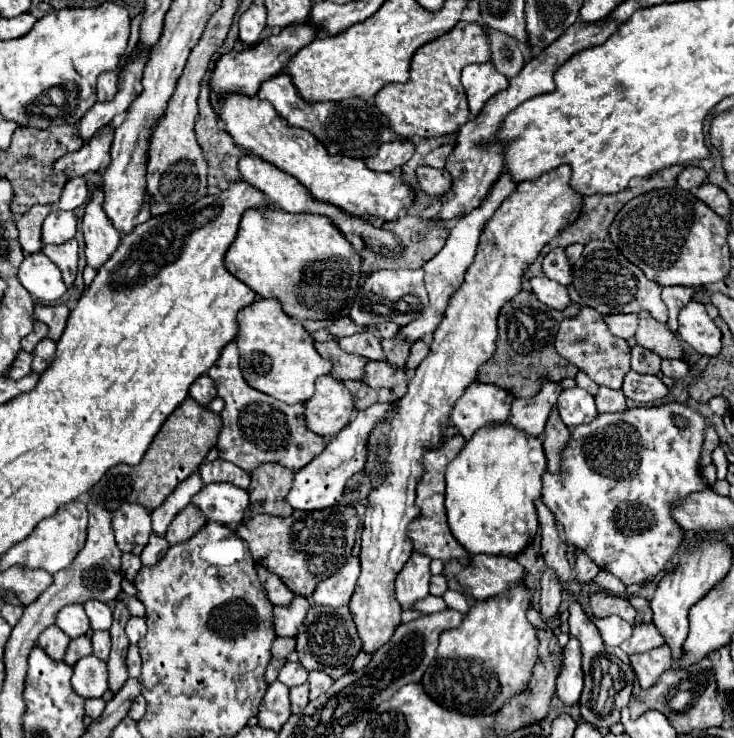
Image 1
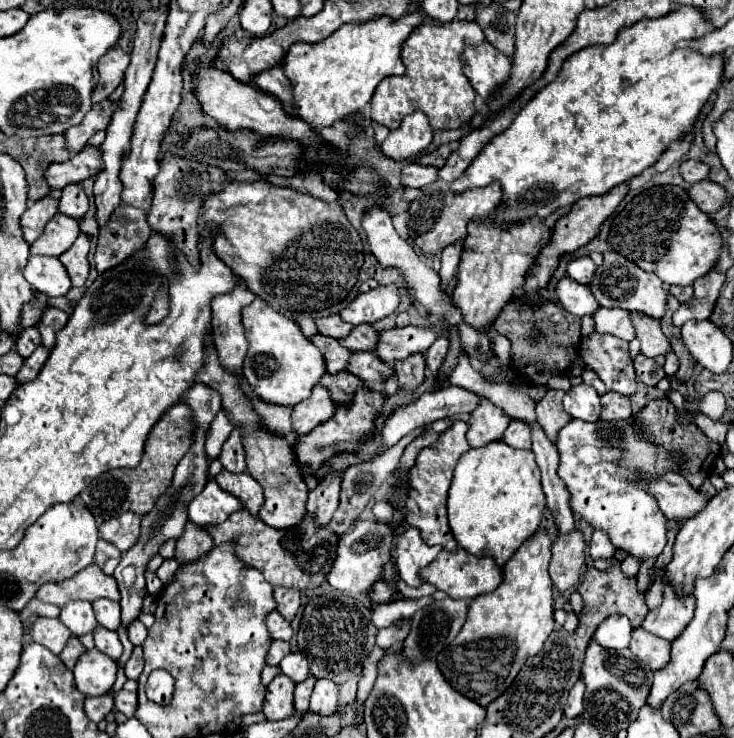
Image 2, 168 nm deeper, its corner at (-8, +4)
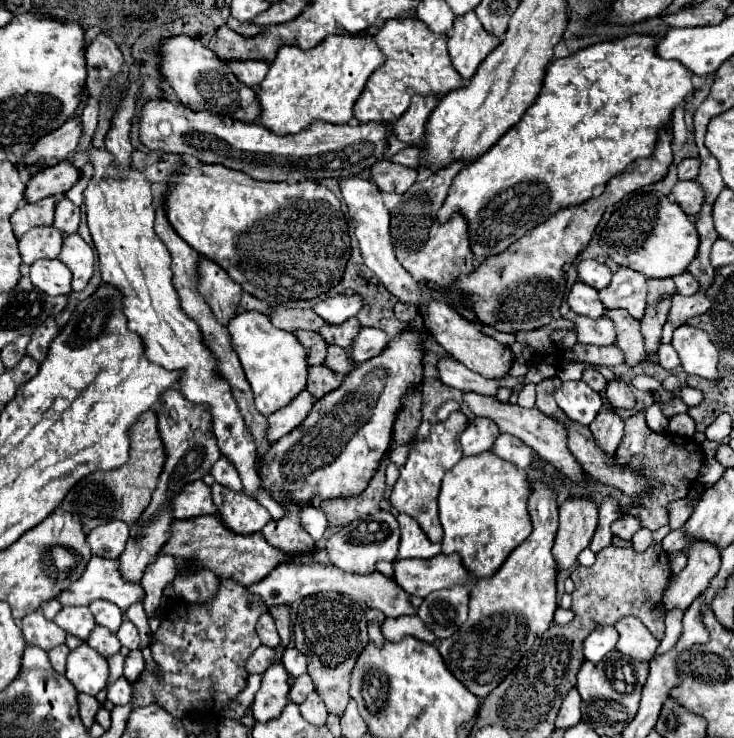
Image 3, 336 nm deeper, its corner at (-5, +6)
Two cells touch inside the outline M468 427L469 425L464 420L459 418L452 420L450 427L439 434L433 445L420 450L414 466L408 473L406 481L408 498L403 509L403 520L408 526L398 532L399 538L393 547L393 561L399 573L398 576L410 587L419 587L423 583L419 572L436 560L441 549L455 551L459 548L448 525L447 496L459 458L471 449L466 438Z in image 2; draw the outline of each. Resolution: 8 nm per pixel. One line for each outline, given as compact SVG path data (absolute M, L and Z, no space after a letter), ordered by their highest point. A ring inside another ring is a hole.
M459 418L452 420L450 427L439 434L433 445L420 450L406 481L408 498L406 498L406 505L403 509L403 520L408 524L407 527L419 530L422 540L429 545L438 545L441 549L449 551L458 550L459 546L448 525L447 496L459 458L471 449L466 438L468 427L469 425L464 420Z
M406 527L398 532L399 538L393 547L393 561L399 577L408 586L419 587L423 581L419 572L440 554L441 547L431 546L421 538L419 530Z

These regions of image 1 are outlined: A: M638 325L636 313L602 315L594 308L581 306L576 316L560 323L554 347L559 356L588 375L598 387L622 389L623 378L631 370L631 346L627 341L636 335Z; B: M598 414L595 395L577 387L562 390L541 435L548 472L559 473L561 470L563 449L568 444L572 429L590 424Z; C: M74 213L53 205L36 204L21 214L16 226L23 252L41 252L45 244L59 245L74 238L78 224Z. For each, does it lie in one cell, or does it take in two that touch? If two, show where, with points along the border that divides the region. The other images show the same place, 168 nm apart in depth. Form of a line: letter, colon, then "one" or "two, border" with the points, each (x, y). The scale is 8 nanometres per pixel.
A: two, border (604, 315), (603, 320), (608, 329), (614, 335), (627, 340)
B: two, border (557, 405), (556, 409), (559, 417), (571, 430)
C: two, border (54, 206), (43, 219), (40, 229), (40, 241), (43, 244)

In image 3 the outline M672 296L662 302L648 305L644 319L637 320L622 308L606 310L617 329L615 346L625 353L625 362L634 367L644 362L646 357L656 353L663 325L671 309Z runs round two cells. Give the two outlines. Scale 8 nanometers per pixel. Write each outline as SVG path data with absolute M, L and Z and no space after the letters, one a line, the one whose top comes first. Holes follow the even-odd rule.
M668 296L662 302L658 302L658 304L648 305L644 319L641 319L647 356L657 352L661 331L667 321L669 309L671 309L671 300L672 296Z
M622 308L606 310L606 314L613 319L617 329L615 346L625 353L626 364L634 367L644 362L647 355L641 321L633 318L627 310Z

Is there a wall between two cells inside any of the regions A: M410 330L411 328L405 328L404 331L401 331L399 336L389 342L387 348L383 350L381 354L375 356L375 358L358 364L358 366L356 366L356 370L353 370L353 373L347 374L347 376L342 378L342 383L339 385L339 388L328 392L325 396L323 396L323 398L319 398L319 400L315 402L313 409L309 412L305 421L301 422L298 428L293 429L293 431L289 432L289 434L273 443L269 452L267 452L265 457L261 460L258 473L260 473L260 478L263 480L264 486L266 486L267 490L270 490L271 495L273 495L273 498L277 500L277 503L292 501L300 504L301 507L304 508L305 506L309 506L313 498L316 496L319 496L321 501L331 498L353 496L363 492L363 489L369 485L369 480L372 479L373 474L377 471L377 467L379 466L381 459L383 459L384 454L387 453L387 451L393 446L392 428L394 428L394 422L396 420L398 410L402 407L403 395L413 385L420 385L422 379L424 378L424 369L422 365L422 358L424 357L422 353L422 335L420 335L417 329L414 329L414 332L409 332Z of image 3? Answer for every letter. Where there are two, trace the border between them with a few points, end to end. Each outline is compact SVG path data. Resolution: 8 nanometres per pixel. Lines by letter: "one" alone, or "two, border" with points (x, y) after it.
A: one

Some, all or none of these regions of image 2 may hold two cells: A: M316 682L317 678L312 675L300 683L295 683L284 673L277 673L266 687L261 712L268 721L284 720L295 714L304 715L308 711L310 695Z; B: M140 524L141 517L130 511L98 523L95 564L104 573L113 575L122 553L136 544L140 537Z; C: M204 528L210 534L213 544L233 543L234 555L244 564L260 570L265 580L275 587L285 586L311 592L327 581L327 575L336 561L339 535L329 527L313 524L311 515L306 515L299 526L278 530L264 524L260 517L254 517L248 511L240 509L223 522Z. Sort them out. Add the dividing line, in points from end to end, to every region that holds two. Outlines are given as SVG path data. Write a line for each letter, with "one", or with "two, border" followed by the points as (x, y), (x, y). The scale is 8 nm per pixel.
A: two, border (295, 683), (292, 703), (296, 713)
B: two, border (99, 539), (105, 539), (122, 552)
C: one

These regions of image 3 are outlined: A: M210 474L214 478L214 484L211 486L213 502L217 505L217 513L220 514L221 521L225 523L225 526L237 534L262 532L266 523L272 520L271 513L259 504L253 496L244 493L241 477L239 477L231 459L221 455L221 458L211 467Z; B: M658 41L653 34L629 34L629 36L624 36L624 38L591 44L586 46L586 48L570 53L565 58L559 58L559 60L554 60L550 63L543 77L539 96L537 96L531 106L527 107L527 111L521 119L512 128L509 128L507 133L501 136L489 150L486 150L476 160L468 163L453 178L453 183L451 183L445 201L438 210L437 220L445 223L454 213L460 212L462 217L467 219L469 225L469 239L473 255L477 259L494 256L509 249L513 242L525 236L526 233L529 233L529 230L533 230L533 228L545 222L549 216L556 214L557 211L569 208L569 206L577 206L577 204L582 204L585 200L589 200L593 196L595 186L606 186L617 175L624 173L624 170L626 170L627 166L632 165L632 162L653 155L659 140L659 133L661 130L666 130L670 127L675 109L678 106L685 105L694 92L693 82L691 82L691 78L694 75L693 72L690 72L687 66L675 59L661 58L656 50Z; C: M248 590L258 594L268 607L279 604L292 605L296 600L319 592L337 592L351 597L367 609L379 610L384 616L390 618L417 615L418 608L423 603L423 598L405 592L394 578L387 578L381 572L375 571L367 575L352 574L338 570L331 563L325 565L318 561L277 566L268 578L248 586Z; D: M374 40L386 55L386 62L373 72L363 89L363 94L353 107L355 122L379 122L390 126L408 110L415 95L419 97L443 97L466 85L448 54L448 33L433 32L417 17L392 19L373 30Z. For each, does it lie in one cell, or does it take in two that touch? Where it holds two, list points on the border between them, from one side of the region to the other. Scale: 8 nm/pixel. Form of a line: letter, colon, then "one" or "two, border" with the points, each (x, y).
A: two, border (214, 482), (221, 483), (235, 491), (242, 490)
B: one
C: one
D: one

